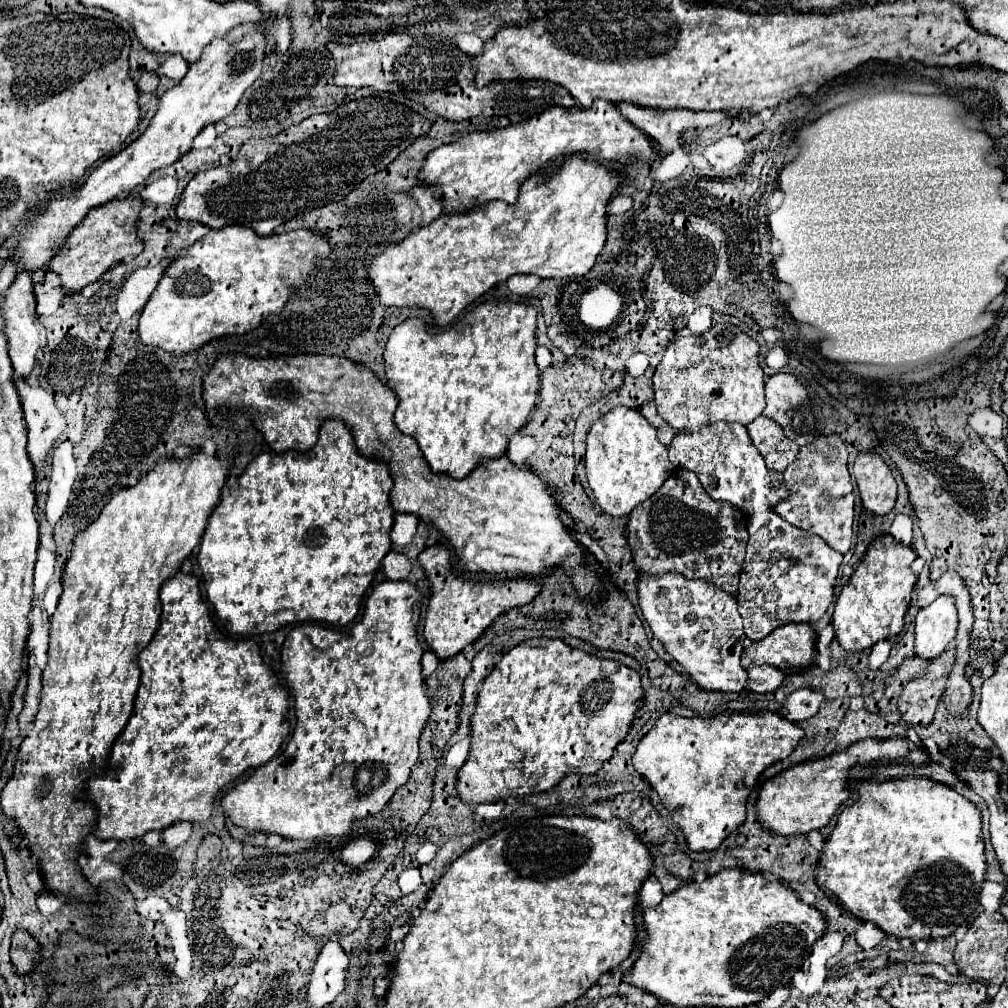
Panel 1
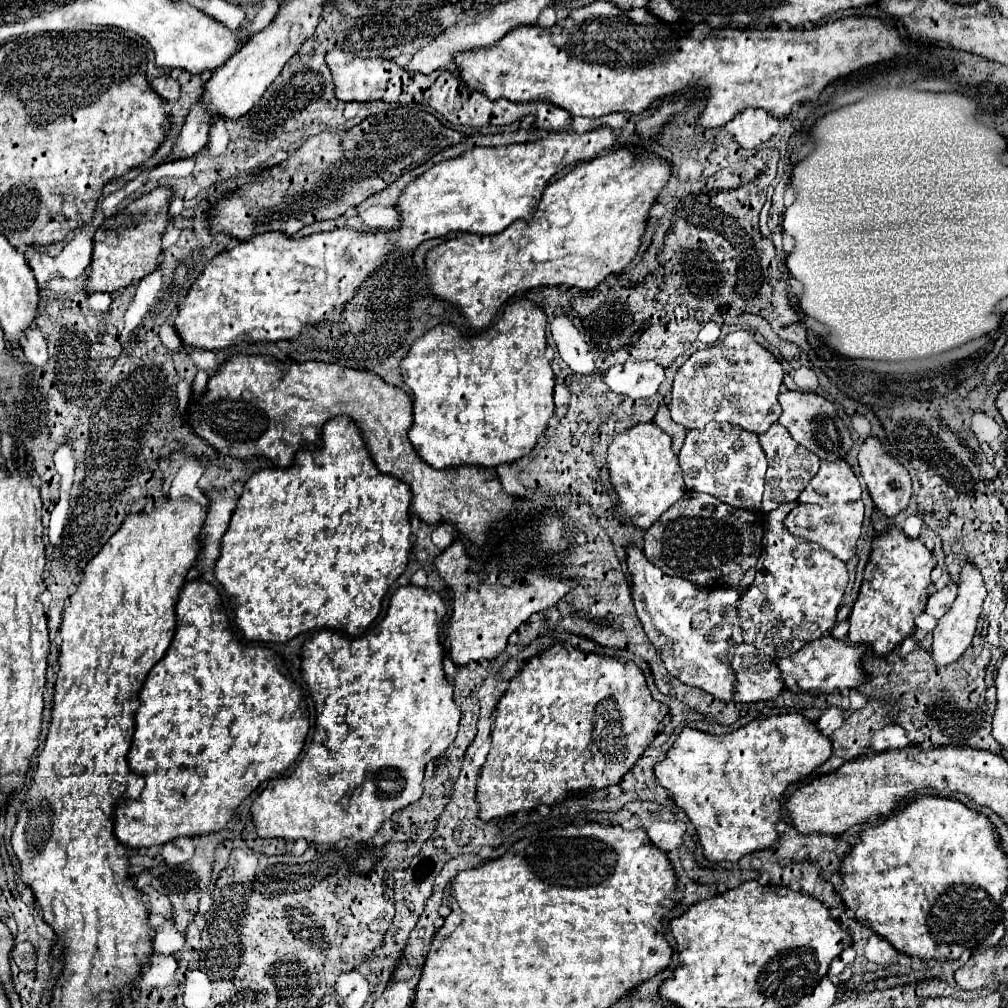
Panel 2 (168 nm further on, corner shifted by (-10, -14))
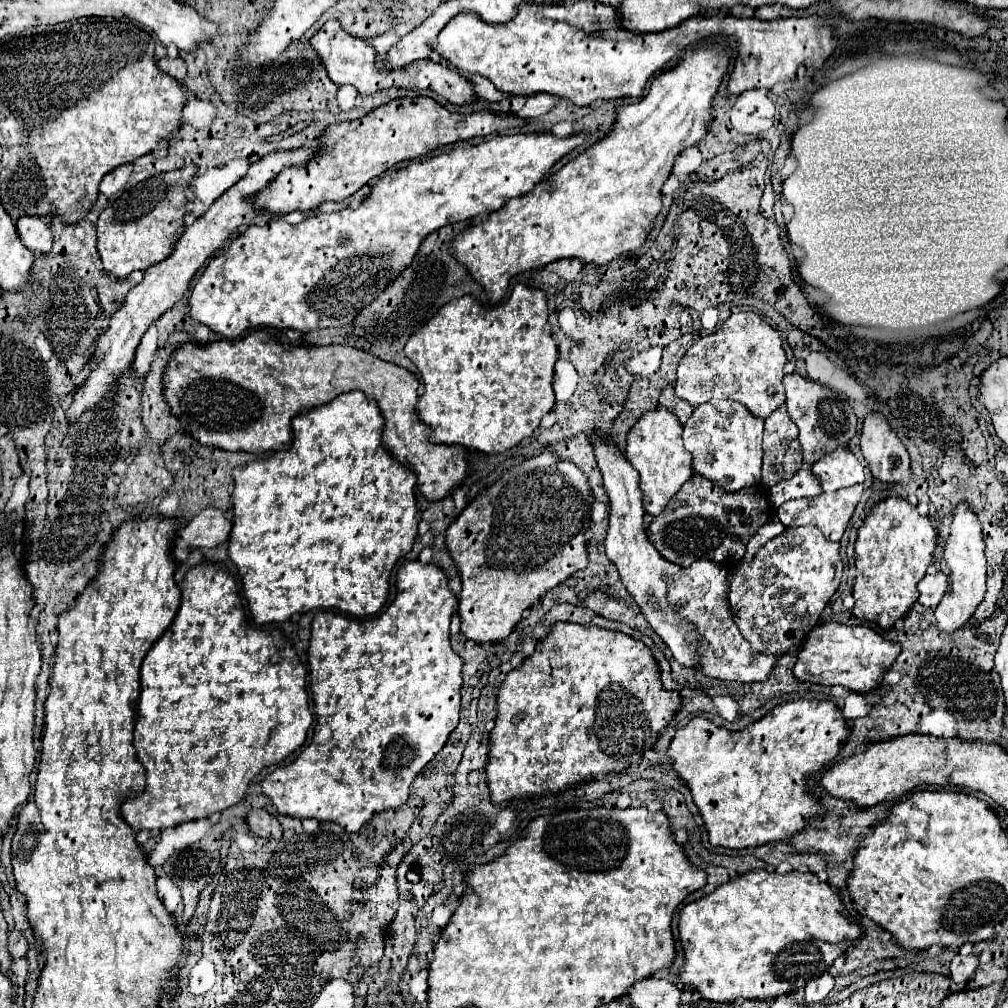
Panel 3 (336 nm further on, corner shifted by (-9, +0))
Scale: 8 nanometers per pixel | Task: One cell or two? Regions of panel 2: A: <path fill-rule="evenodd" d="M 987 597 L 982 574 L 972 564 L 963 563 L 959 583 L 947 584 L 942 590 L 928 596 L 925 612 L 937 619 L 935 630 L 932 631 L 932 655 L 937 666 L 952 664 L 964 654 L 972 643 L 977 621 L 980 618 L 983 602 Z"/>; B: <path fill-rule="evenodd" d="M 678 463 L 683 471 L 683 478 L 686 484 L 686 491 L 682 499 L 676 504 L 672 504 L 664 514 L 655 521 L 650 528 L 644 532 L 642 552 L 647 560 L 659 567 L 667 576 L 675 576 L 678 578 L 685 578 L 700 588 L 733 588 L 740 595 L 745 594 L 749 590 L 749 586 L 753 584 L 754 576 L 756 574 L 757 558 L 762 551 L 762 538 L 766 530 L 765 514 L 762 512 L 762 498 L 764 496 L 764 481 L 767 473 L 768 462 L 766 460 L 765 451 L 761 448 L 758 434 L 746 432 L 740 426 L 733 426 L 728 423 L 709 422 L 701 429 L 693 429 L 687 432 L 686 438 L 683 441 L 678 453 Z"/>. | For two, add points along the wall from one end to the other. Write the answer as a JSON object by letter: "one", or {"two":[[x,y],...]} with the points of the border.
{"A":{"two":[[958,584],[957,593],[952,604],[937,619]]},"B":{"two":[[686,489],[714,495],[733,507],[761,512]]}}

